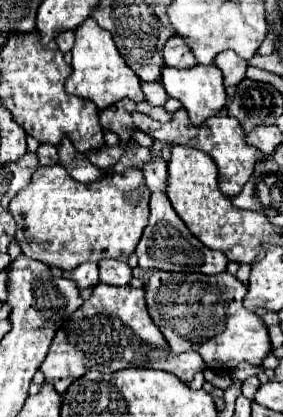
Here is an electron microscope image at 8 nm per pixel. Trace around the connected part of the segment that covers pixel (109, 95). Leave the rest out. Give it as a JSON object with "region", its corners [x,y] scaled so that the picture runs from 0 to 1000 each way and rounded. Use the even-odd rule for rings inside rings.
{"region":[[[311,43],[261,72],[261,91],[269,101],[254,115],[254,182],[230,199],[240,225],[318,235],[353,264],[396,254],[431,235],[459,235],[488,245],[509,240],[509,225],[495,216],[495,187],[424,134],[389,77],[367,77],[367,67],[339,58],[339,48]]]}

